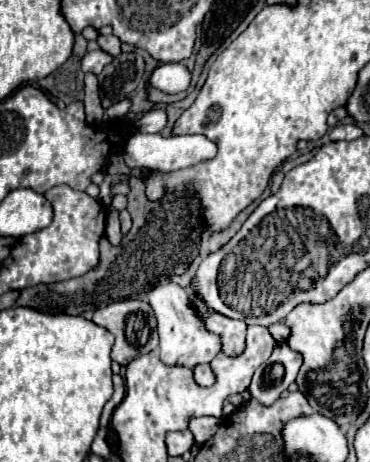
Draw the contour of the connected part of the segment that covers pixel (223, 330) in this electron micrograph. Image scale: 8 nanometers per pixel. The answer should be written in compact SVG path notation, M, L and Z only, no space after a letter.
M192 296L192 304L204 314L204 322L206 322L208 330L222 338L222 352L240 354L240 350L244 350L244 338L246 338L246 324L244 322L230 320L220 314L208 312L204 302L200 302L200 298L196 298L196 296Z

